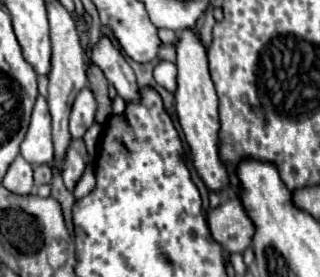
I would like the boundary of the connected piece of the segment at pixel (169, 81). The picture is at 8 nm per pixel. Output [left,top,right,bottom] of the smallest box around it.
[153,62,177,94]

